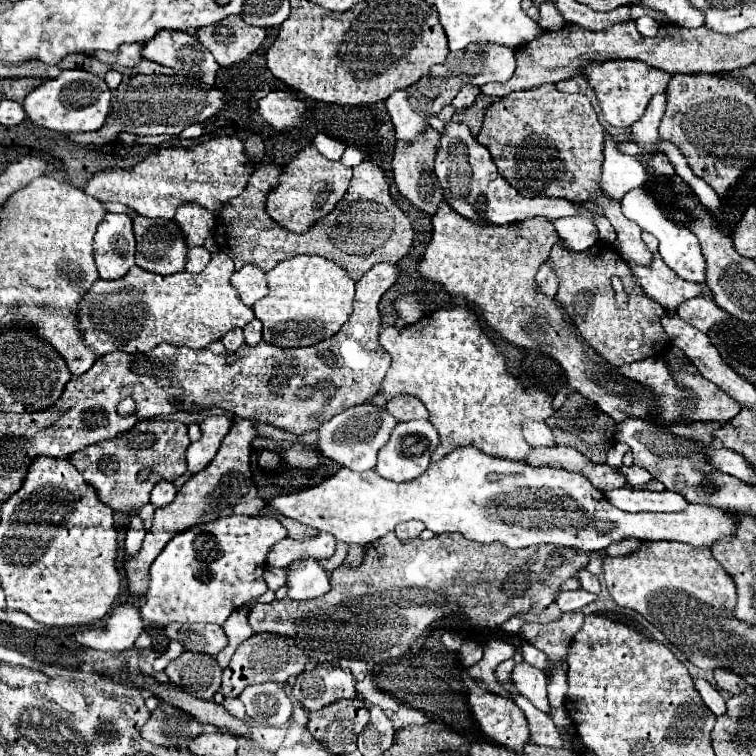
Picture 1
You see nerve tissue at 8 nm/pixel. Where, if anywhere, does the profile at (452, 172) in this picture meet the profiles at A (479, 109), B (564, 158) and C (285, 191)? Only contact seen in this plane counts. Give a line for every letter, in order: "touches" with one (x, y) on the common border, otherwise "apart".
A: touches (466, 125)
B: touches (512, 185)
C: apart

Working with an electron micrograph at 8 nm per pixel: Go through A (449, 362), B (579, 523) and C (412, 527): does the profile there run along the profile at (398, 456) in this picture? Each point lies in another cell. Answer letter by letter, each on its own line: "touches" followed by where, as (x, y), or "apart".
A: touches (437, 436)
B: touches (403, 481)
C: apart

